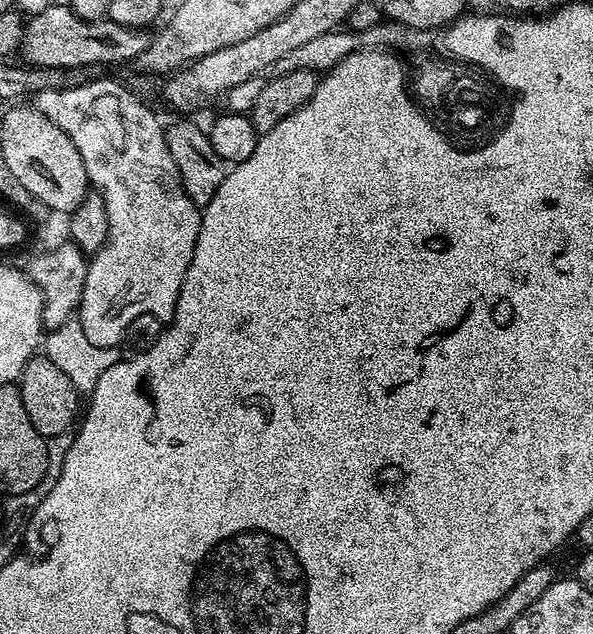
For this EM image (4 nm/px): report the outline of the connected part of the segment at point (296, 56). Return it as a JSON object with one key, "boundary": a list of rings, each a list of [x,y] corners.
{"boundary":[[[384,19],[362,31],[351,31],[349,29],[337,29],[332,32],[325,32],[319,38],[310,39],[303,46],[296,47],[293,51],[288,51],[288,54],[283,58],[276,59],[275,63],[260,72],[252,75],[251,78],[246,79],[239,86],[234,87],[225,94],[224,101],[227,101],[227,108],[231,112],[248,113],[255,105],[257,95],[267,87],[272,79],[279,78],[281,75],[291,74],[296,70],[312,70],[317,73],[326,73],[339,64],[348,54],[354,53],[360,49],[370,49],[372,45],[379,42],[385,42],[388,47],[393,49],[401,49],[403,46],[415,49],[415,46],[421,50],[430,49],[432,43],[435,42],[437,30],[422,29],[408,27],[406,24],[400,24],[398,21],[391,21]]]}

